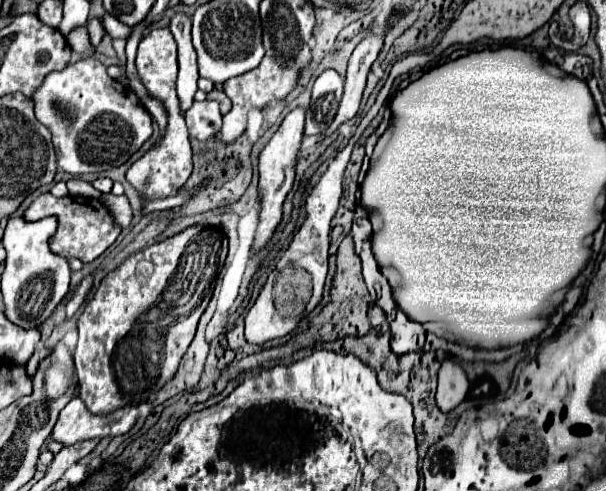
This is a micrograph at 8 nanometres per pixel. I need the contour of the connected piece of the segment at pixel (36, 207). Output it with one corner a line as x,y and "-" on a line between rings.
41,194
37,196
31,206
23,212
23,218
27,222
37,222
41,218
55,216
57,218
57,232
49,240
49,246
55,254
61,254
63,258
79,258
83,264
93,262
99,258
121,234
121,228
113,222
109,210
101,200
93,198
81,198
81,196
65,196
65,198
55,198
53,194

